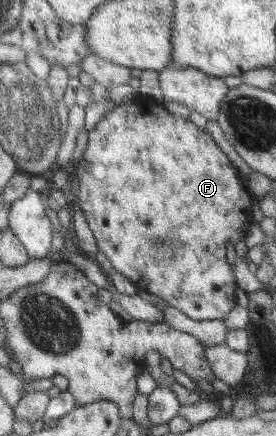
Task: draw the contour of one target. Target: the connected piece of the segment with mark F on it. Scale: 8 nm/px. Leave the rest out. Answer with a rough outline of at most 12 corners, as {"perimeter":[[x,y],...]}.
{"perimeter":[[117,104],[74,162],[97,247],[193,320],[235,308],[251,194],[207,130]]}

